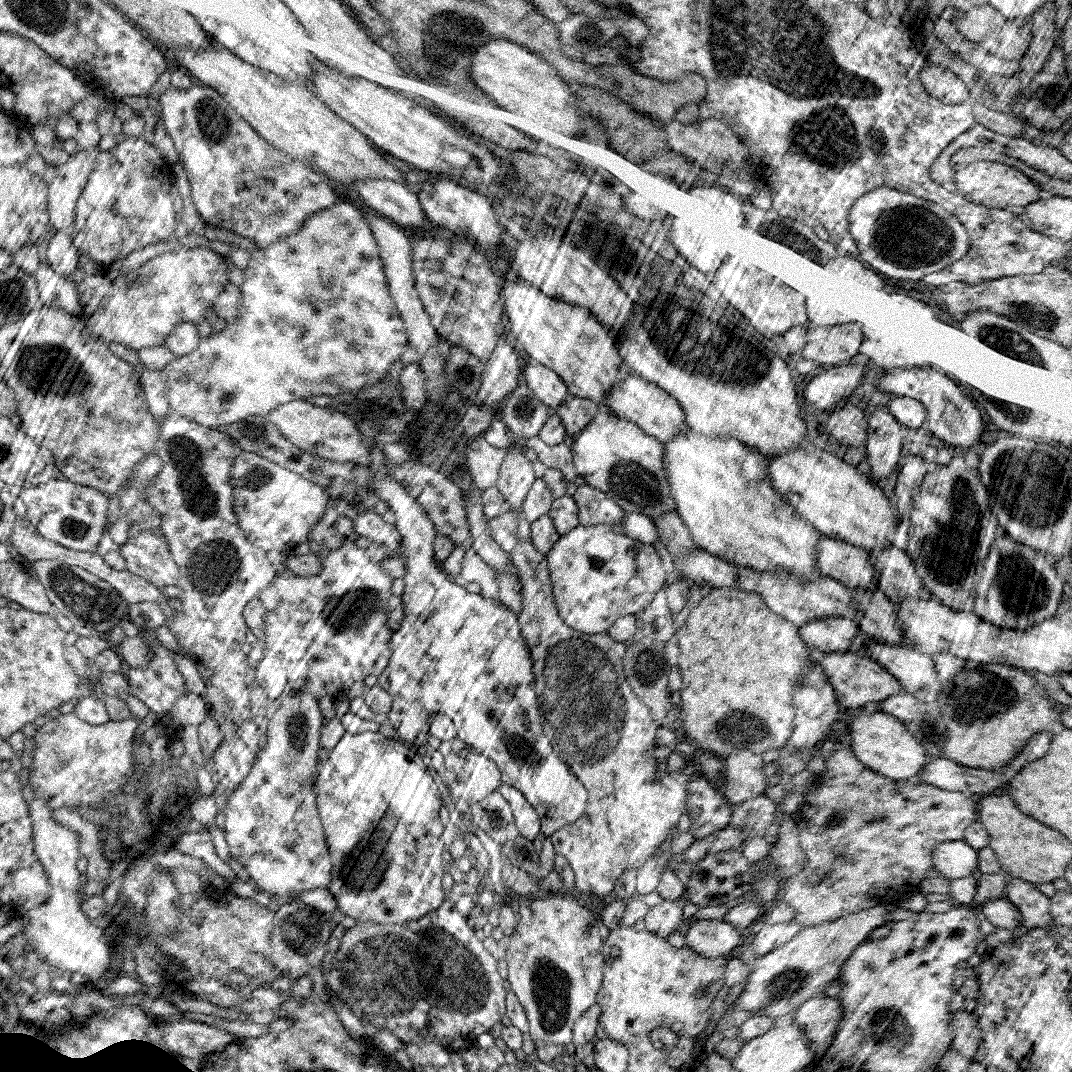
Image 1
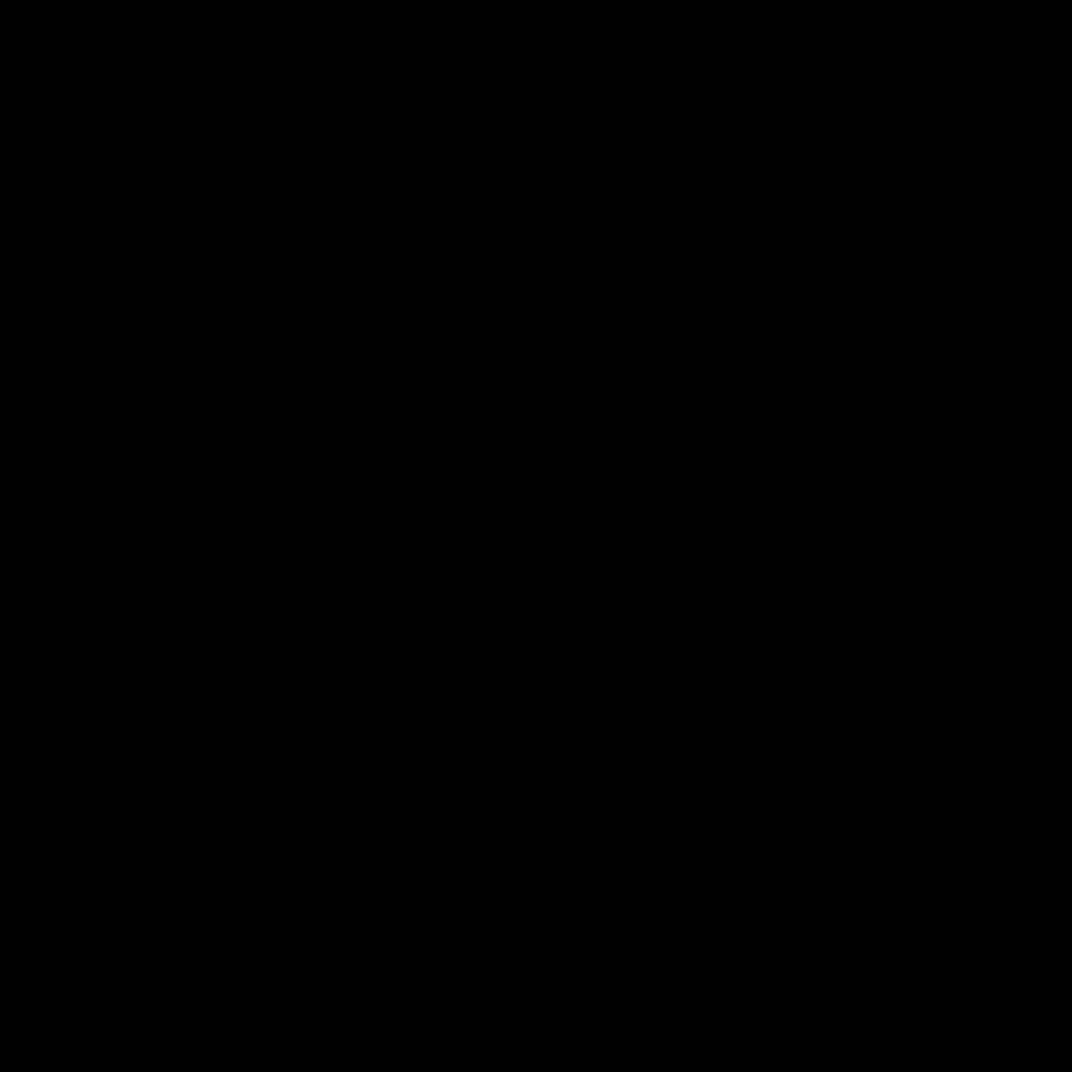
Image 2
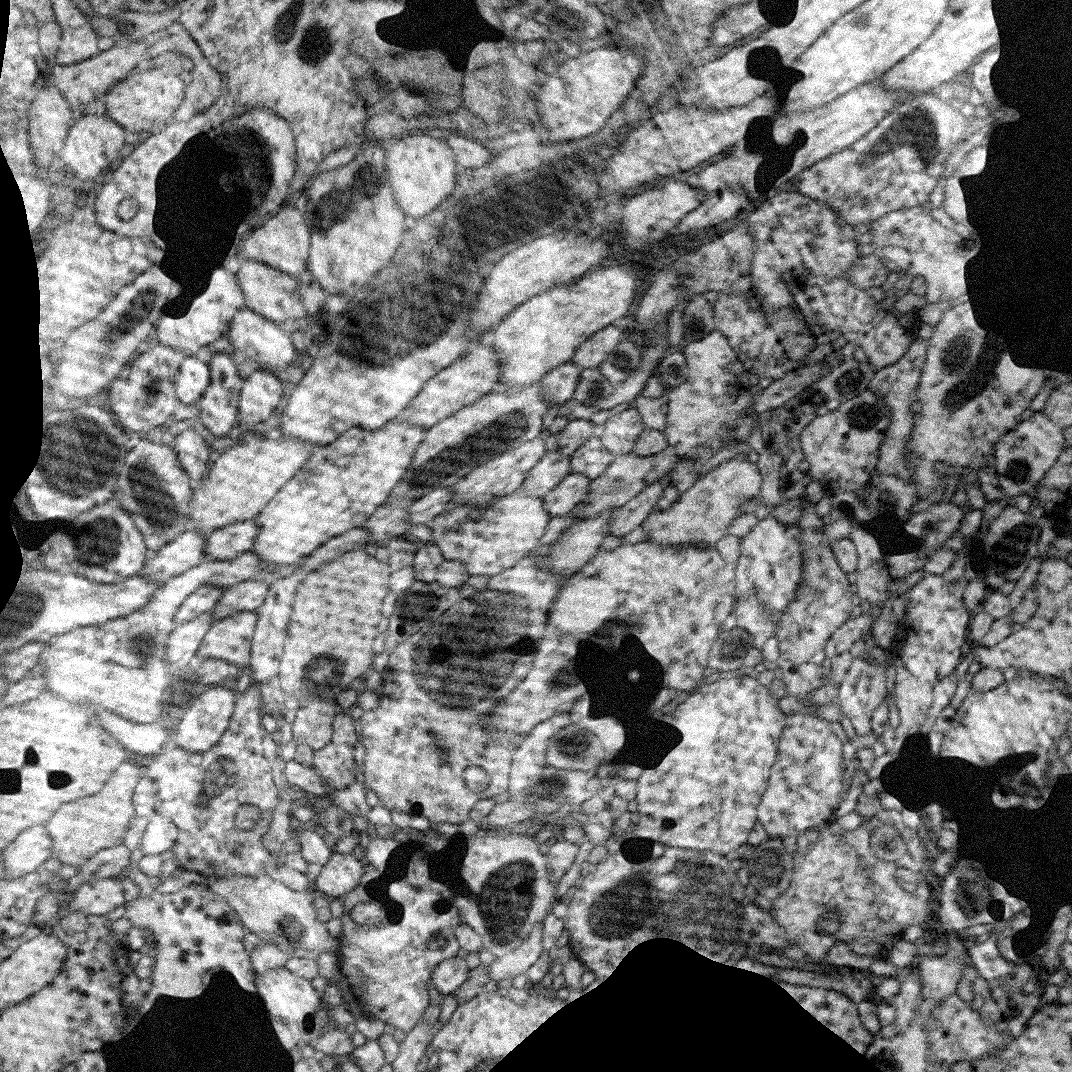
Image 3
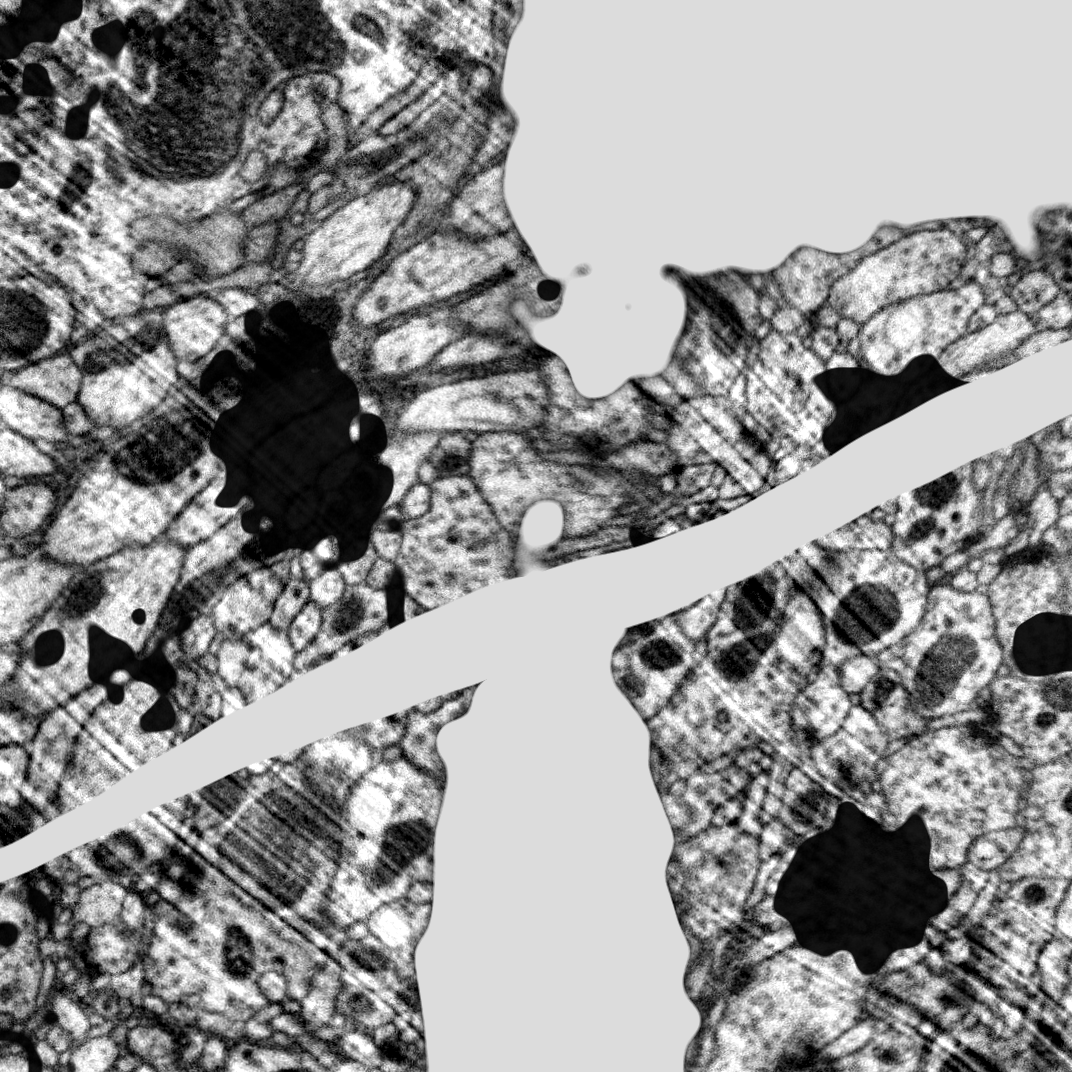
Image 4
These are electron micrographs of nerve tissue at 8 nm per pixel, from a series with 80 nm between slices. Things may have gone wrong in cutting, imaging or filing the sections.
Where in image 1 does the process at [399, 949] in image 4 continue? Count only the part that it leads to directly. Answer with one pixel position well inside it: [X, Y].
[468, 775]

